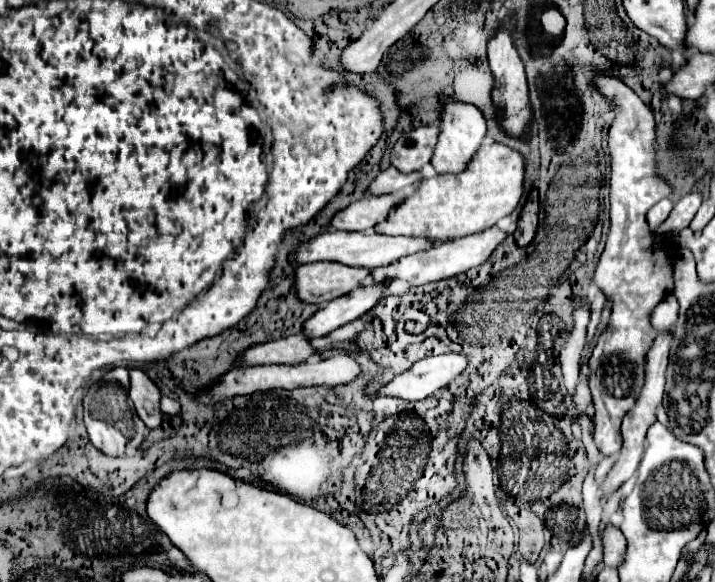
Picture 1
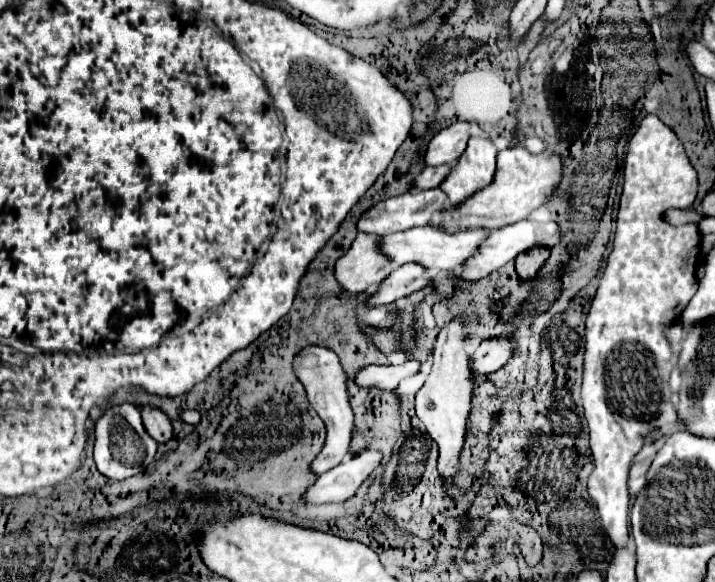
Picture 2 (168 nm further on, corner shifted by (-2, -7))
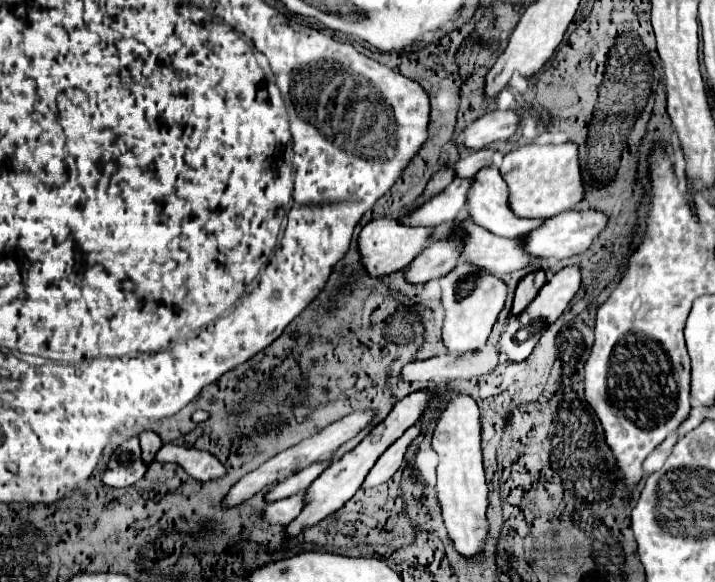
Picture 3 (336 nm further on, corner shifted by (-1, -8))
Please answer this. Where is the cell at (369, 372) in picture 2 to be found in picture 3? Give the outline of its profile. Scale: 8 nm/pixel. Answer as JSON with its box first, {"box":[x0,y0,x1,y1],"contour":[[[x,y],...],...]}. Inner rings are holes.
{"box":[401,347,499,383],"contour":[[[483,347],[475,353],[461,353],[461,355],[439,355],[425,361],[409,363],[401,377],[405,381],[437,381],[447,383],[453,379],[471,379],[479,375],[491,373],[499,365],[499,351],[497,347]]]}

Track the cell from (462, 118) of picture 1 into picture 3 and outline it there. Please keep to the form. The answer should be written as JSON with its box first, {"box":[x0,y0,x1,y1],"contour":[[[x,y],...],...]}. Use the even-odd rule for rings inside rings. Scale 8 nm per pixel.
{"box":[469,165,543,239],"contour":[[[495,165],[483,169],[481,173],[477,173],[477,179],[469,191],[469,219],[485,229],[489,229],[491,233],[499,235],[499,237],[507,237],[507,239],[523,239],[527,237],[527,233],[531,233],[533,229],[537,229],[543,221],[541,219],[523,219],[523,217],[515,217],[515,213],[509,207],[509,191],[507,191],[507,183],[501,179],[499,169]]]}

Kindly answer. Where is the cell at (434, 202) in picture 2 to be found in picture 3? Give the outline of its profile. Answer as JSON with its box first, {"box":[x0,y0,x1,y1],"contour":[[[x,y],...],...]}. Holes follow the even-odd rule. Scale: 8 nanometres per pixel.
{"box":[405,177,475,227],"contour":[[[475,177],[455,179],[443,193],[439,193],[437,197],[433,197],[431,201],[427,201],[419,209],[415,209],[411,215],[407,215],[405,223],[413,225],[413,227],[415,225],[435,227],[435,225],[455,221],[467,205],[467,191],[471,189],[473,181],[475,181]]]}

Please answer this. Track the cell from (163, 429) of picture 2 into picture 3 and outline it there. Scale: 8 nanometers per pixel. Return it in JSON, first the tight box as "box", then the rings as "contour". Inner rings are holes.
{"box":[139,431,163,465],"contour":[[[151,431],[141,433],[139,441],[141,441],[141,461],[143,461],[145,465],[149,465],[149,463],[155,459],[155,453],[161,449],[163,443],[161,443],[161,439],[159,439],[155,433],[151,433]]]}

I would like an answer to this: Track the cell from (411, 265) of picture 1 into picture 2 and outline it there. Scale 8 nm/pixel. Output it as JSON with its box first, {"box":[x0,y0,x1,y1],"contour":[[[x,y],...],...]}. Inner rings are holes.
{"box":[458,220,560,280],"contour":[[[522,220],[522,222],[516,222],[512,226],[504,226],[504,228],[498,228],[494,230],[488,240],[484,240],[484,244],[480,244],[480,248],[476,250],[476,256],[472,256],[472,260],[468,260],[468,264],[464,264],[464,268],[458,270],[458,278],[460,280],[480,280],[484,276],[488,276],[490,272],[502,268],[506,262],[514,260],[520,252],[526,252],[534,246],[546,246],[546,248],[552,248],[556,242],[560,240],[560,232],[558,232],[558,226],[556,222],[530,222],[530,220]]]}

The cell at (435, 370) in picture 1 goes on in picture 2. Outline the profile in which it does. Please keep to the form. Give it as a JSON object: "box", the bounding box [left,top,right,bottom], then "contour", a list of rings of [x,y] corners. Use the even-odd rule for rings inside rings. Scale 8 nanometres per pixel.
{"box":[472,338,510,378],"contour":[[[496,338],[482,342],[478,350],[472,354],[472,364],[476,364],[476,378],[498,370],[510,358],[510,352],[510,342],[500,342]]]}

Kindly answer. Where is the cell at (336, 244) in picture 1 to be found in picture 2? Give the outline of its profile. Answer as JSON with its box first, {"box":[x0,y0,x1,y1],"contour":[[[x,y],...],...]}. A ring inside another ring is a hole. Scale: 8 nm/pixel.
{"box":[380,226,488,270],"contour":[[[422,226],[422,228],[410,228],[406,232],[396,232],[396,234],[388,234],[380,240],[380,248],[384,248],[384,252],[388,252],[388,256],[392,256],[392,266],[400,266],[400,264],[424,264],[424,268],[428,270],[436,270],[436,268],[458,268],[468,256],[474,254],[474,250],[478,248],[478,244],[488,236],[486,230],[468,230],[468,232],[458,232],[458,234],[444,234],[440,232],[436,226]]]}

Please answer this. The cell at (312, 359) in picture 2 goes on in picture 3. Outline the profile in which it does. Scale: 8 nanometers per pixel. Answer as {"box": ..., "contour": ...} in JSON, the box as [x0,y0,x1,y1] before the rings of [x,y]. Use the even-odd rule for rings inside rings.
{"box":[265,461,327,503],"contour":[[[319,461],[319,463],[313,463],[309,467],[305,467],[303,471],[287,477],[285,481],[277,483],[267,495],[265,495],[265,501],[267,503],[273,503],[273,501],[279,501],[279,499],[285,499],[285,497],[291,497],[303,489],[307,489],[311,485],[311,481],[315,481],[315,477],[319,477],[319,473],[327,467],[327,461]]]}

